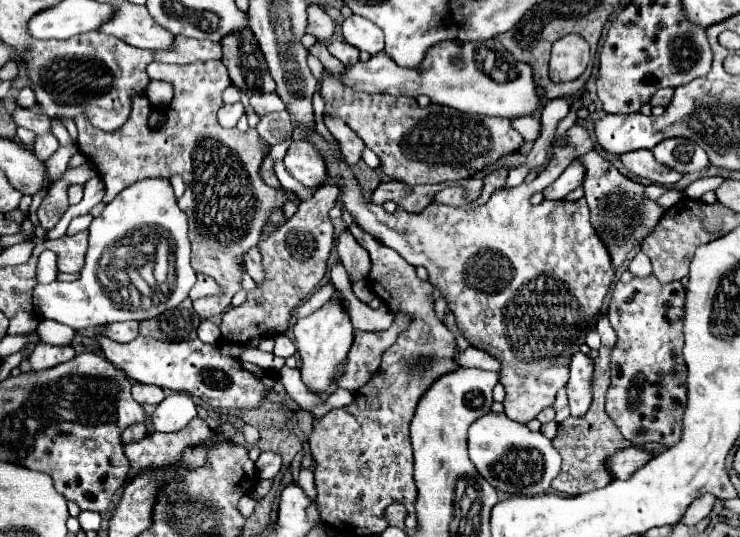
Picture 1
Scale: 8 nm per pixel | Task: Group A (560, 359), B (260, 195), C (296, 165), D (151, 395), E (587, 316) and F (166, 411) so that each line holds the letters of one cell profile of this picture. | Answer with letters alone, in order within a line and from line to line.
A E
B
C
D
F

